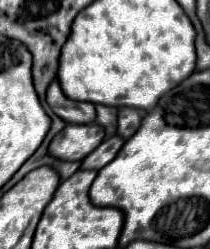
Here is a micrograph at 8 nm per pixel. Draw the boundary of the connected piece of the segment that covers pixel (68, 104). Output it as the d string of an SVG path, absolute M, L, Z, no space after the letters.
M55 78L49 88L47 88L47 104L53 108L55 114L59 114L65 122L71 124L89 124L95 120L97 112L95 112L95 104L89 102L77 102L77 100L69 100L61 86L59 80Z

